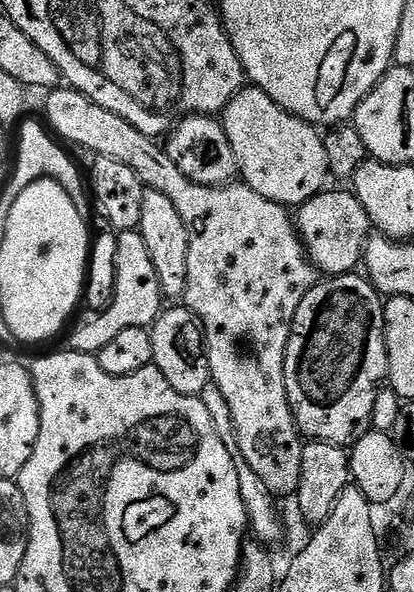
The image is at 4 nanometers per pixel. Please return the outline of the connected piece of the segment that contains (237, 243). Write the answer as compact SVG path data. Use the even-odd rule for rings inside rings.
M53 89L46 94L49 96L45 99L46 116L44 115L44 118L47 123L47 118L49 118L50 124L48 123L48 126L51 128L52 134L58 140L64 141L73 147L91 149L91 153L99 153L103 157L123 161L123 165L127 165L127 169L135 169L135 177L139 177L139 181L144 183L148 190L158 191L167 197L171 197L171 205L175 205L175 209L179 209L179 217L183 217L183 225L187 225L187 237L189 238L187 241L187 289L183 296L183 303L189 310L195 312L198 321L201 322L201 327L205 330L205 348L207 349L209 368L211 369L211 383L212 386L219 389L219 393L223 393L223 397L231 409L231 421L235 425L235 437L239 441L239 453L243 453L243 461L247 461L247 465L251 465L251 473L255 473L255 477L259 477L259 481L263 481L263 485L267 485L267 489L274 497L281 497L281 495L296 496L301 480L301 470L303 469L303 436L301 430L297 428L297 422L291 413L291 405L287 401L285 354L287 353L287 341L289 340L289 327L293 324L295 313L299 309L299 301L303 301L303 297L318 283L319 272L310 263L308 255L305 254L305 247L301 243L300 235L297 234L297 225L290 208L279 205L275 201L267 201L267 197L259 197L259 193L255 193L255 189L245 186L244 182L241 181L234 181L224 187L204 187L198 183L191 183L187 177L183 177L183 173L179 173L175 161L171 161L171 157L166 153L164 146L156 138L139 133L139 129L135 129L135 125L123 121L123 117L119 117L119 113L111 113L111 109L103 109L103 105L95 105L83 93L72 89L61 90Z

